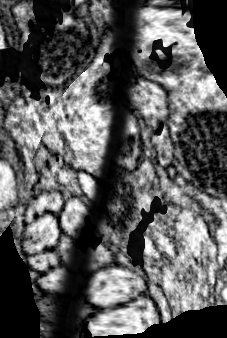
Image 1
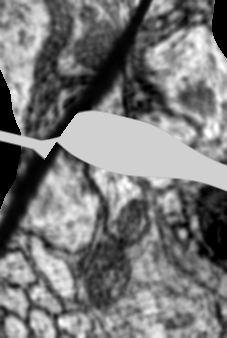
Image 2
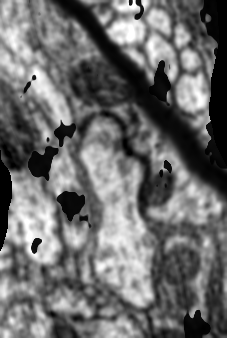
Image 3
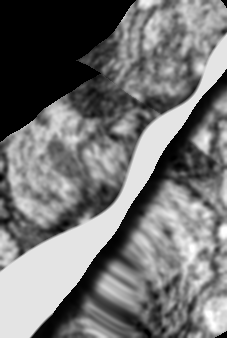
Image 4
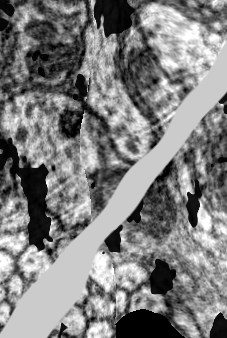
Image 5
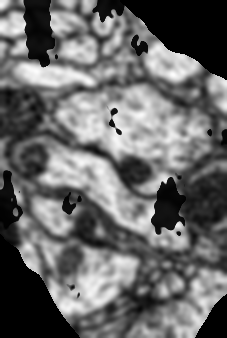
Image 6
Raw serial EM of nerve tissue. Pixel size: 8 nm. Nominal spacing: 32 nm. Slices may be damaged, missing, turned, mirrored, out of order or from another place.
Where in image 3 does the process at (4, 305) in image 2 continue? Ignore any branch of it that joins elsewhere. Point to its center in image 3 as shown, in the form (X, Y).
(159, 51)

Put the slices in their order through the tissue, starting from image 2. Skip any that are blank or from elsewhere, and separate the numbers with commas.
2, 6, 1, 4, 5, 3

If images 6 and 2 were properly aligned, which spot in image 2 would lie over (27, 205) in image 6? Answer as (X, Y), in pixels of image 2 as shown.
(169, 186)

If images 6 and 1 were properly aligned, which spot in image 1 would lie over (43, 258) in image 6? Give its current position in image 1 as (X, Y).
(193, 83)

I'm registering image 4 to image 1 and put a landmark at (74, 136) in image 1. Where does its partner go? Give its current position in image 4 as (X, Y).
(184, 253)

